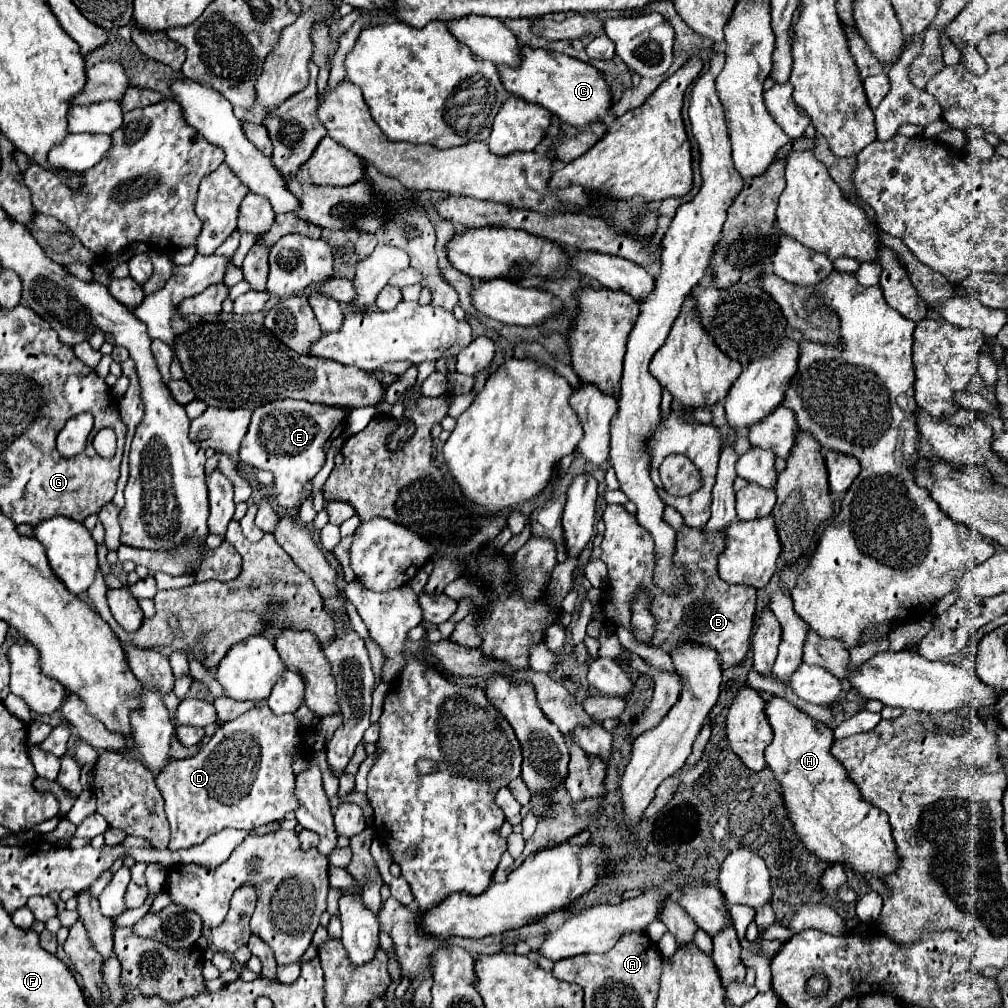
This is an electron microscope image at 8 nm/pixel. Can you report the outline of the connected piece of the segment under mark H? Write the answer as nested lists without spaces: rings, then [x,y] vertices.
[[[774,698],[772,702],[766,704],[766,716],[774,730],[774,740],[766,748],[766,762],[774,772],[776,780],[782,784],[784,806],[790,812],[794,828],[804,846],[810,852],[814,852],[820,860],[830,864],[848,864],[856,874],[864,878],[866,876],[884,878],[896,872],[900,866],[900,856],[896,852],[896,844],[888,824],[888,814],[880,812],[878,808],[860,798],[860,790],[848,780],[844,766],[830,754],[830,748],[834,744],[832,730],[826,724],[800,712],[782,698]]]

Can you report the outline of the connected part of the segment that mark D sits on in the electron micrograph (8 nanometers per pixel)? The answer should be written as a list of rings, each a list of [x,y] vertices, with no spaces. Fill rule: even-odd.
[[[266,704],[252,708],[238,716],[232,722],[226,722],[210,738],[210,742],[200,748],[200,752],[186,760],[172,760],[168,770],[156,776],[156,786],[166,802],[166,816],[170,822],[172,838],[170,850],[190,848],[202,844],[206,838],[218,834],[224,828],[242,828],[254,830],[268,822],[282,820],[286,812],[296,810],[296,798],[292,796],[294,772],[292,772],[292,754],[300,754],[304,736],[294,714],[276,716]]]

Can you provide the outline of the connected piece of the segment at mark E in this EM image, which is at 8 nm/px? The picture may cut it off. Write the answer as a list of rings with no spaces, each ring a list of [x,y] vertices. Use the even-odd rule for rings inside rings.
[[[276,400],[274,404],[264,404],[252,412],[252,422],[246,438],[240,444],[240,458],[246,464],[254,464],[258,470],[270,470],[274,474],[274,498],[280,508],[298,508],[302,504],[304,486],[320,472],[326,462],[326,454],[332,440],[340,434],[346,416],[342,408],[326,404],[310,404],[304,400]]]

